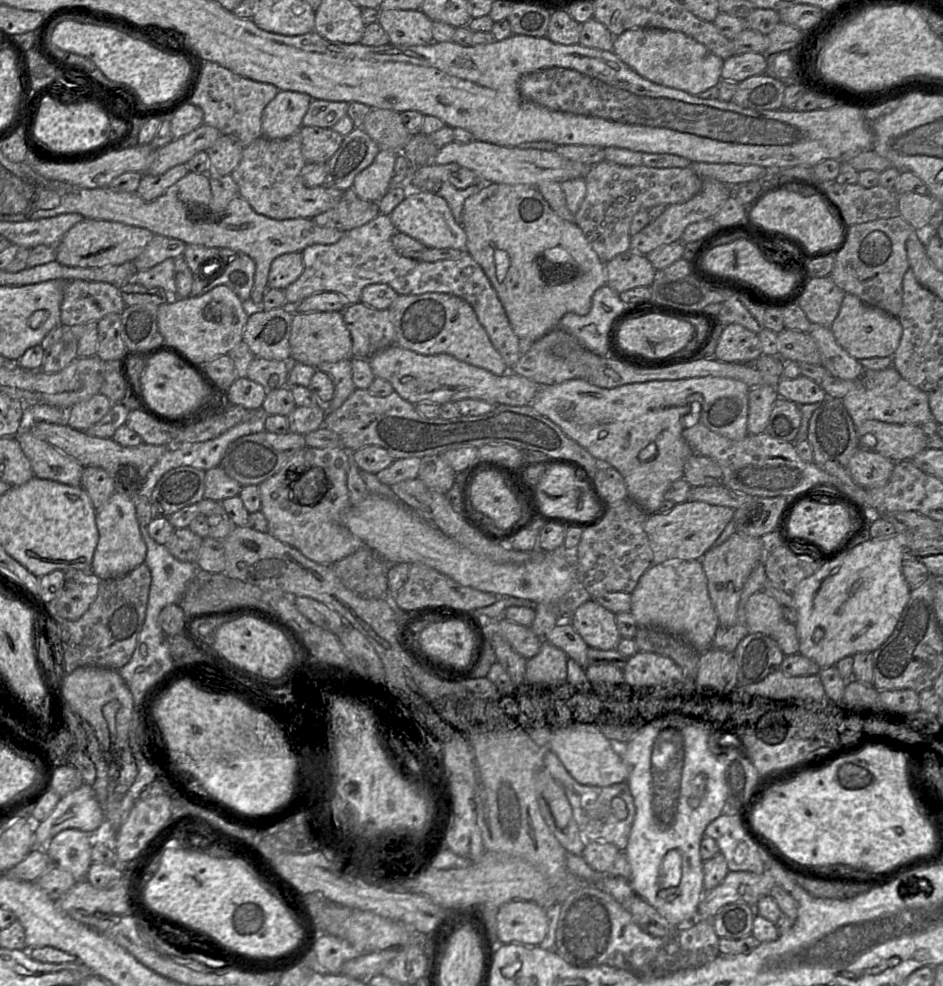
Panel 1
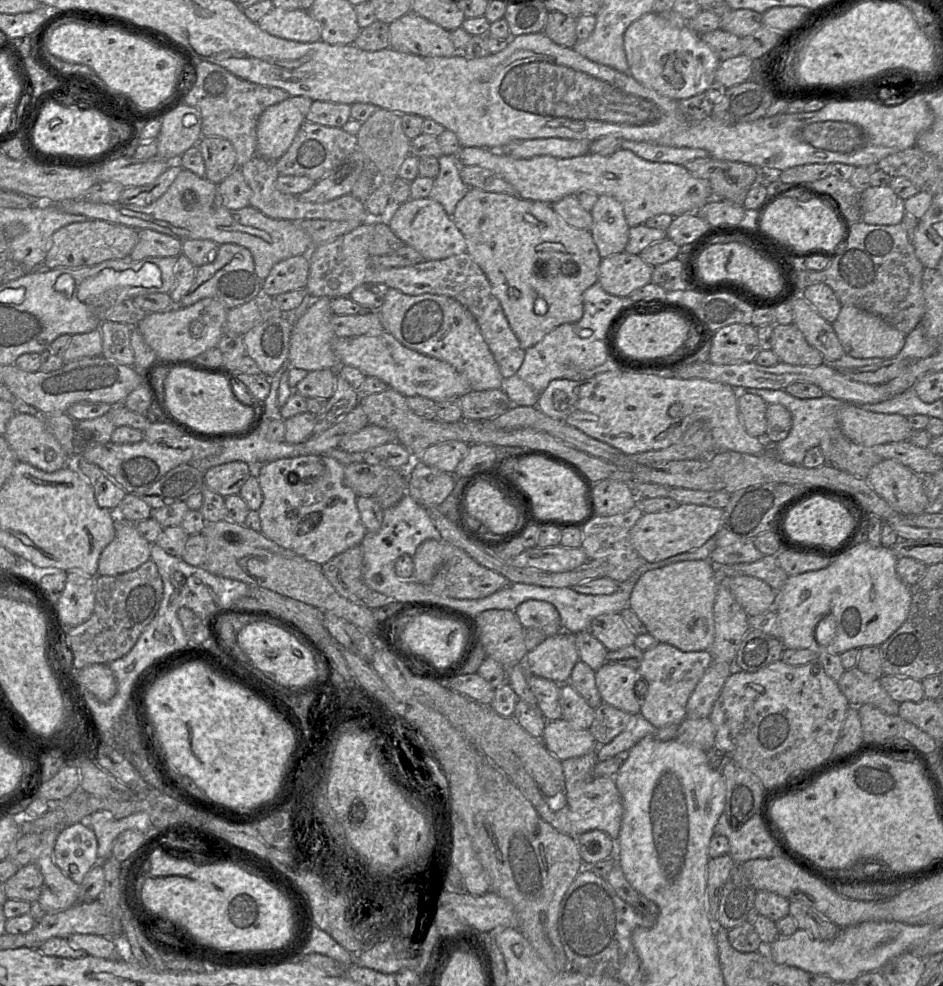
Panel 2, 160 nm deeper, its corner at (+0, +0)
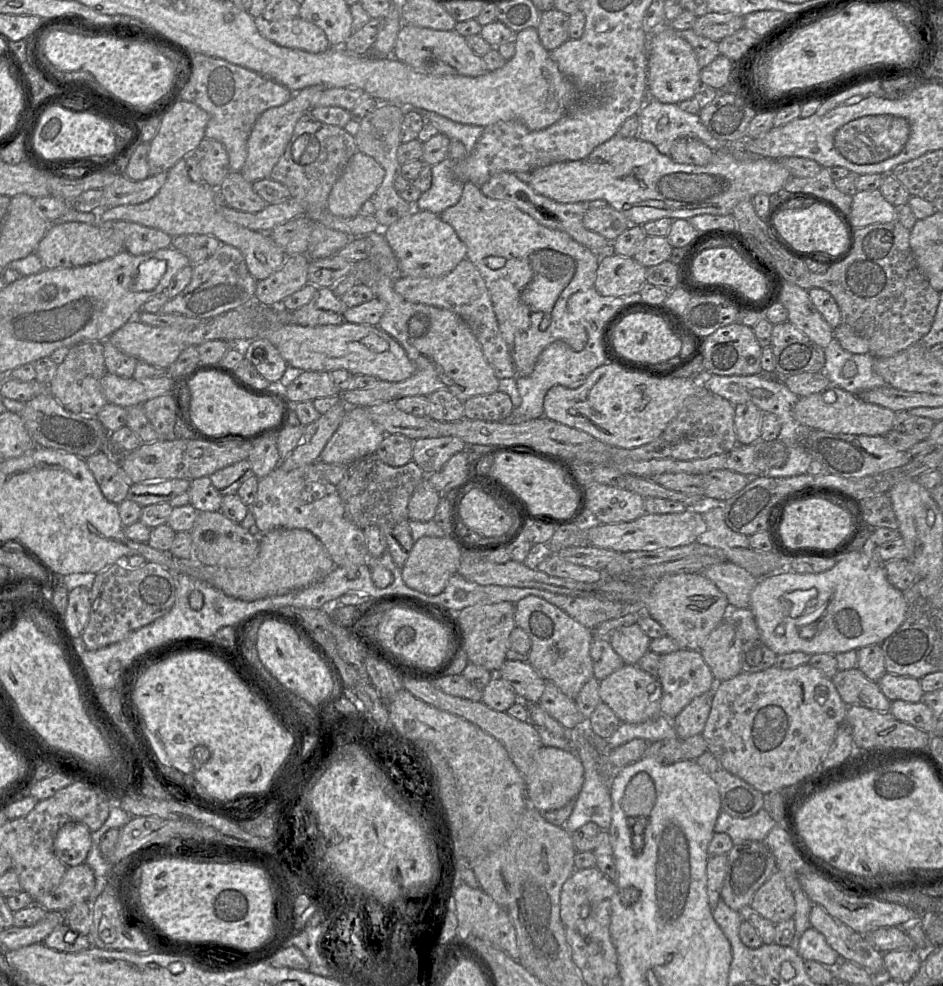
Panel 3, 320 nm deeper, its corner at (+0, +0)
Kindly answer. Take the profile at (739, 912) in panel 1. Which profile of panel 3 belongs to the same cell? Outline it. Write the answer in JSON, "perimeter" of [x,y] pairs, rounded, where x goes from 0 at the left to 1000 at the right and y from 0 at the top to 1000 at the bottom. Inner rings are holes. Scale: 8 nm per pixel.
{"perimeter":[[[807,853],[779,856],[771,865],[771,883],[764,912],[779,924],[793,920],[801,905],[822,882],[822,869]]]}

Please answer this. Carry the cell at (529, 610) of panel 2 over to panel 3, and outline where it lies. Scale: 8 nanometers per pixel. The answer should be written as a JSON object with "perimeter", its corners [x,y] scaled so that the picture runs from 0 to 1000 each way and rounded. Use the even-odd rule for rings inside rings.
{"perimeter":[[[565,603],[558,604],[546,612],[545,629],[547,635],[554,637],[562,645],[564,651],[559,664],[559,671],[575,688],[589,694],[597,704],[610,711],[618,695],[630,687],[629,671],[626,664],[627,653],[630,649],[629,640],[618,635],[591,615]]]}

